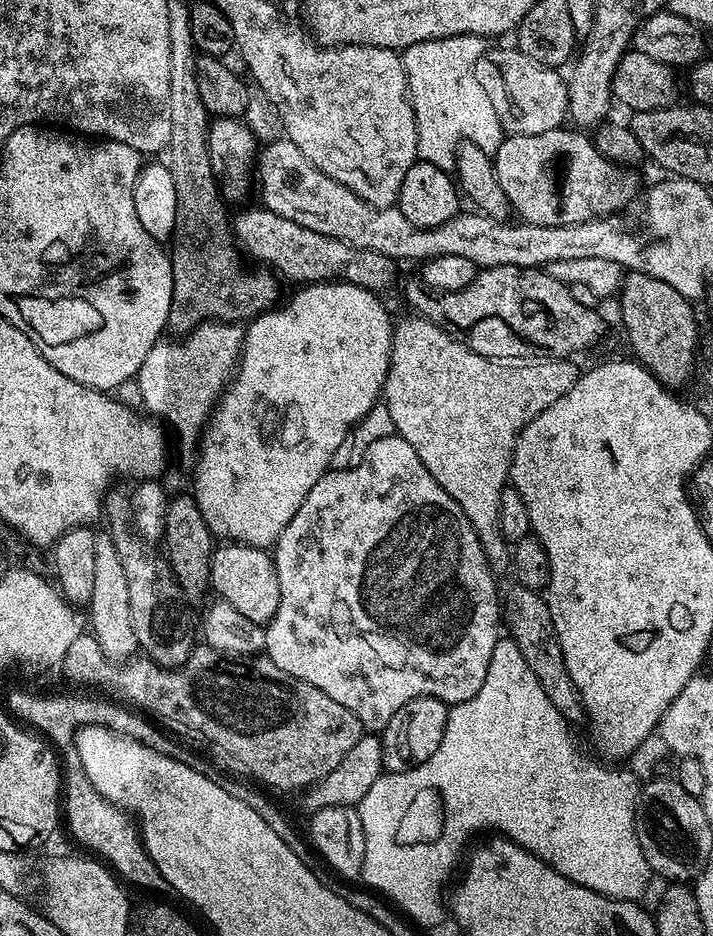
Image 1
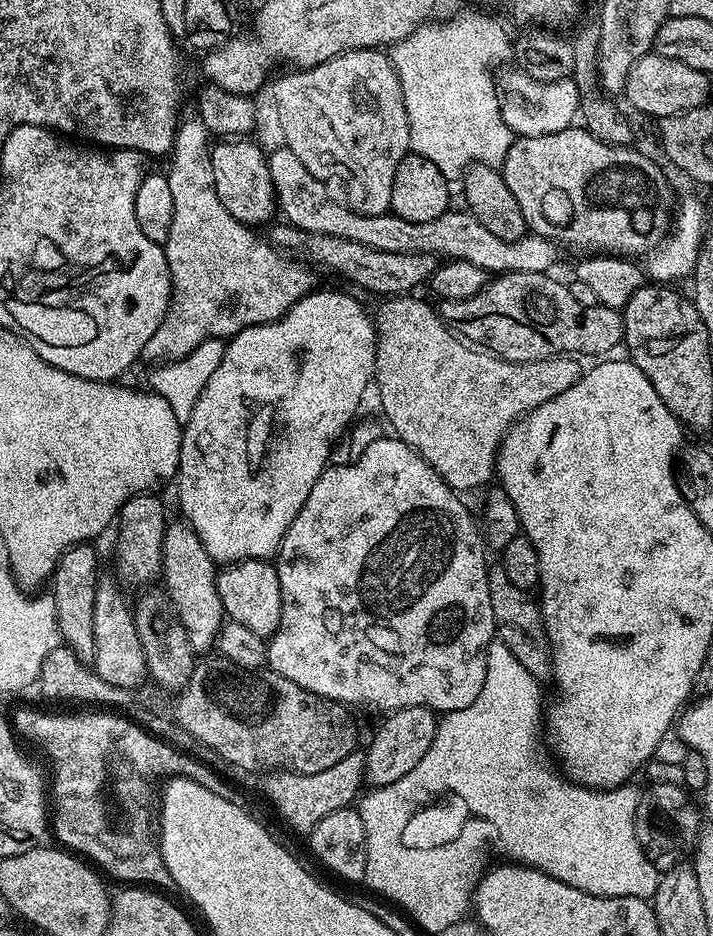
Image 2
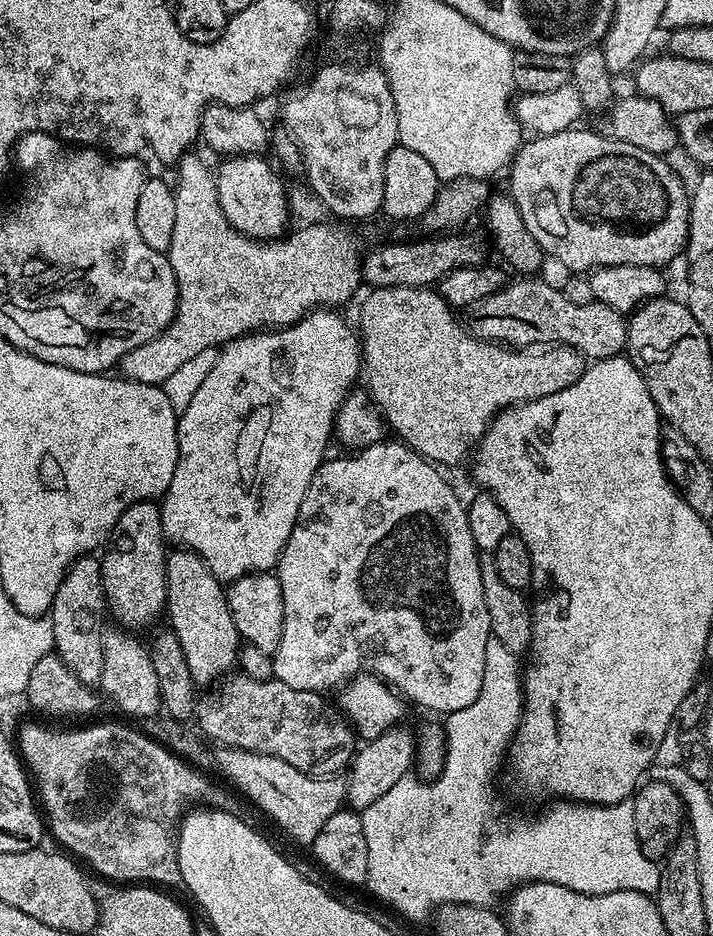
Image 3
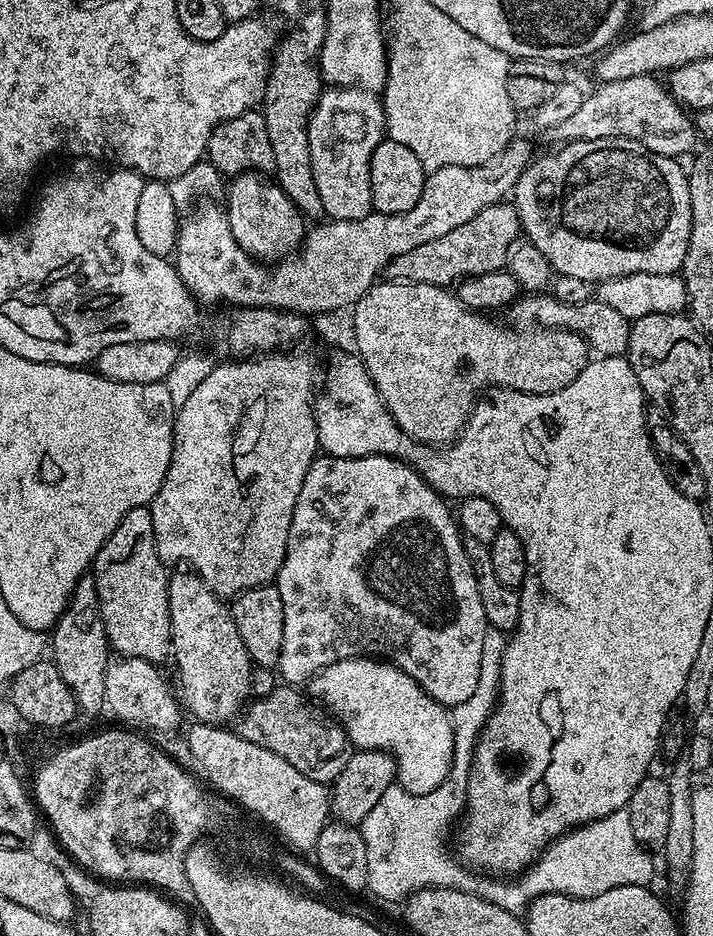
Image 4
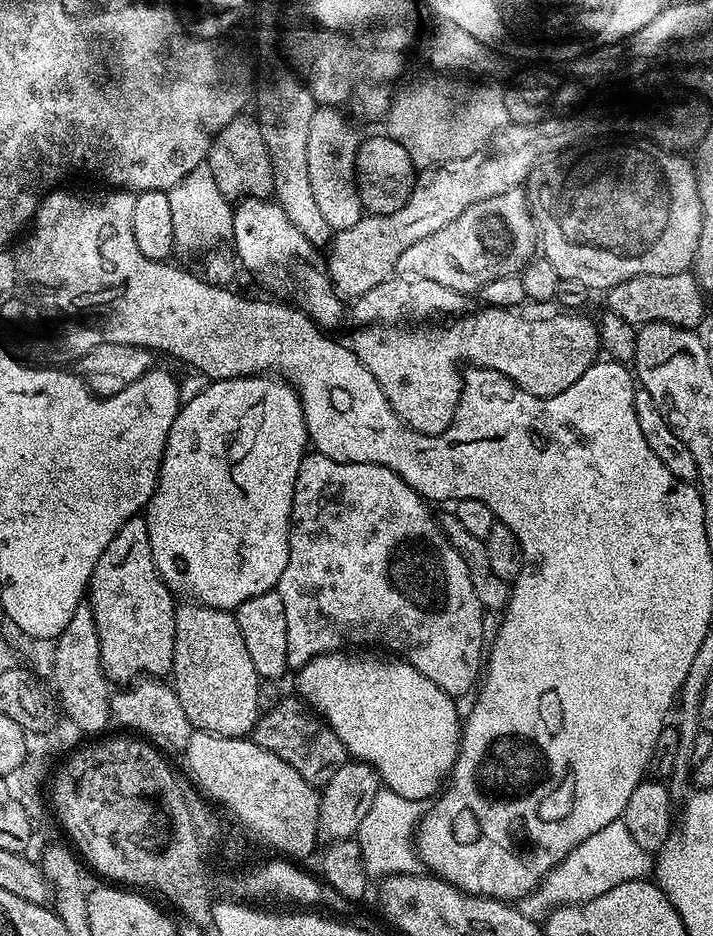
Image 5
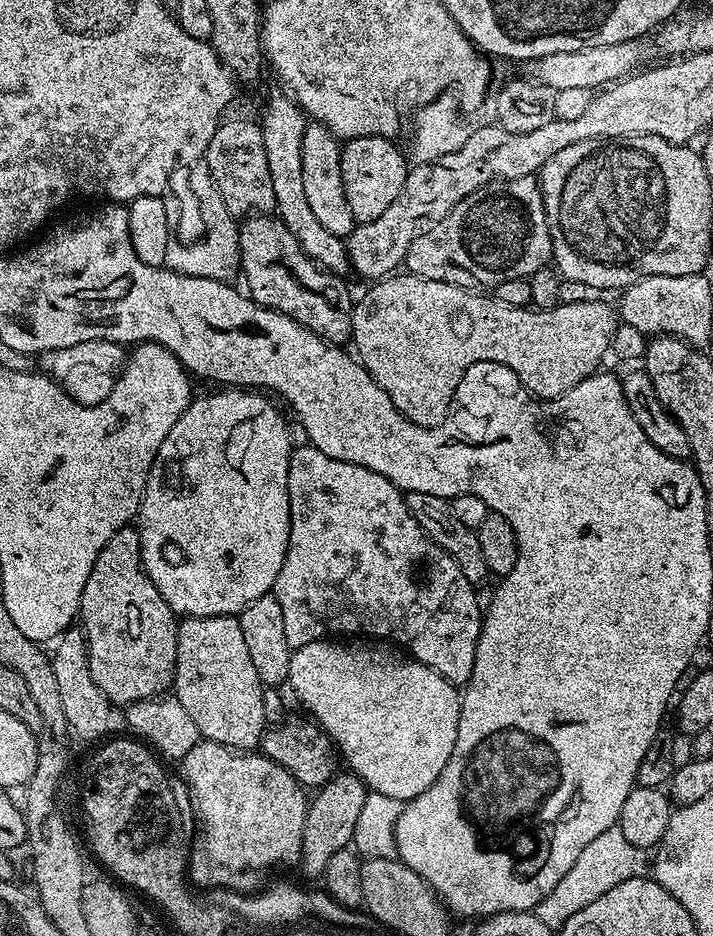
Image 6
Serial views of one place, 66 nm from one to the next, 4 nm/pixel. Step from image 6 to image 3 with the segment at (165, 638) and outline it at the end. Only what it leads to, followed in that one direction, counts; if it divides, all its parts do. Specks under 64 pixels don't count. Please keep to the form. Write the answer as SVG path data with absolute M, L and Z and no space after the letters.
M143 500L114 526L112 535L107 541L108 553L99 557L102 570L102 586L107 611L112 611L112 616L117 620L117 625L128 630L140 630L147 624L152 624L156 619L163 617L168 603L166 590L166 541L162 530L162 514L159 503Z

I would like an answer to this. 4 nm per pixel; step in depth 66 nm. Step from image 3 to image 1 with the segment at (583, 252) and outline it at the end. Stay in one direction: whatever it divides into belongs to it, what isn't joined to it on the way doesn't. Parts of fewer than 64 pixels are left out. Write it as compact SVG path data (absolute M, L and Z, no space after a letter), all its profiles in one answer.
M568 126L546 130L546 134L505 135L494 153L494 163L498 182L512 204L515 215L521 221L538 226L570 226L587 220L599 220L601 216L620 214L636 196L636 176L632 173L635 171L606 159L596 149L591 135Z

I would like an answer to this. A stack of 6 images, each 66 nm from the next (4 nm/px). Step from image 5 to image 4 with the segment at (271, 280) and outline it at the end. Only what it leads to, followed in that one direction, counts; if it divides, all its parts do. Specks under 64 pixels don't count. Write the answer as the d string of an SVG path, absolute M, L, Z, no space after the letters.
M243 172L240 176L231 177L228 188L228 208L226 215L230 234L234 234L234 242L246 250L254 259L261 262L279 262L292 255L304 243L306 235L306 218L294 206L290 198L267 175L254 172Z

